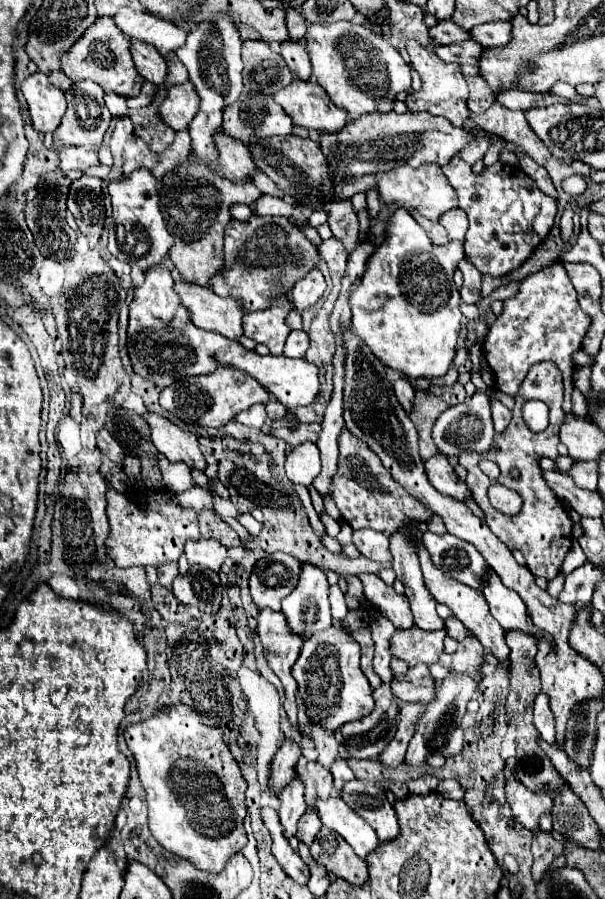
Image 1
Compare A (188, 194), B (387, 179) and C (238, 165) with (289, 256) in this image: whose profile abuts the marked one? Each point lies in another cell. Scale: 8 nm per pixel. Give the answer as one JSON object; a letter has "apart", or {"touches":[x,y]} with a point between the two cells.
{"A":{"touches":[223,237]},"B":"apart","C":"apart"}

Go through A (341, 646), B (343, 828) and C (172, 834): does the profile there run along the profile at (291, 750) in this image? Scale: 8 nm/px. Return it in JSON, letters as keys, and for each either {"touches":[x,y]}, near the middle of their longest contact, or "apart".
{"A":"apart","B":"apart","C":"apart"}

